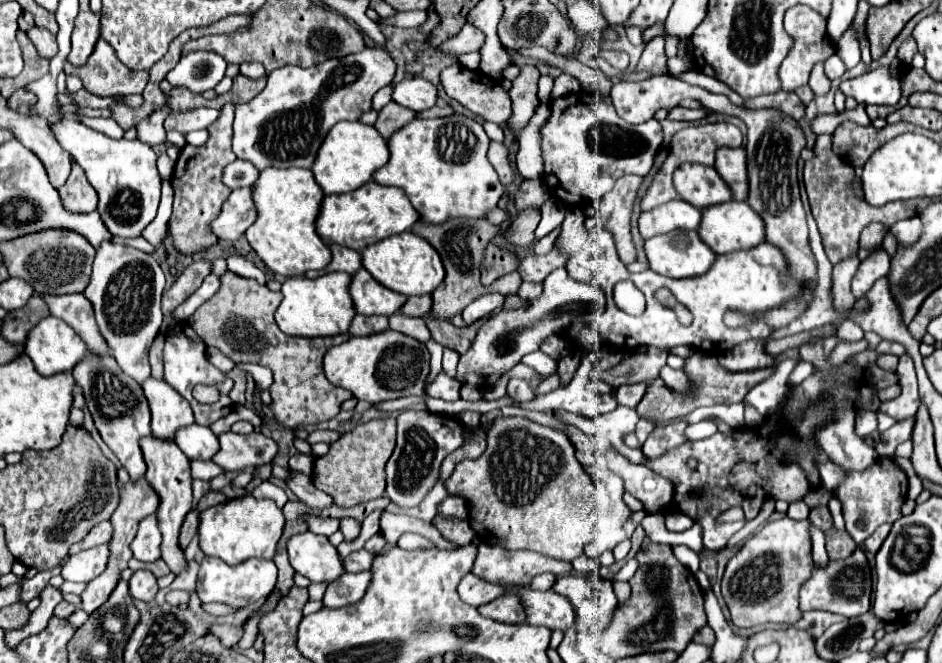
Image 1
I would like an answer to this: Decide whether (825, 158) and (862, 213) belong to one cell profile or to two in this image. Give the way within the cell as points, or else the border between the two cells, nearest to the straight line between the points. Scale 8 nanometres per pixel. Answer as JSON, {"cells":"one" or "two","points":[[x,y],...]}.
{"cells":"one","points":[[858,206]]}

